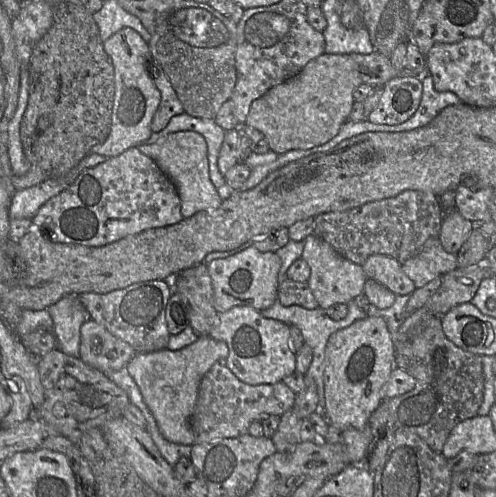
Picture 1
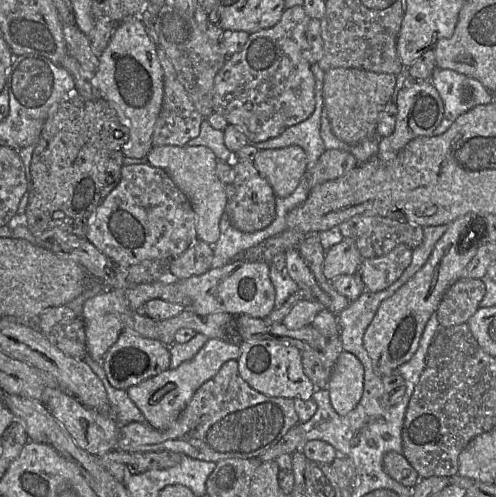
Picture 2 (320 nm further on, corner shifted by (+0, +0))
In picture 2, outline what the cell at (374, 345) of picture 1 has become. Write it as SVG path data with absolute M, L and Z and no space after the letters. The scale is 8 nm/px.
M466 214L451 222L422 268L380 304L363 336L363 345L380 376L392 374L412 358L430 316L437 311L447 289L460 279L461 272L475 256L479 246L467 243L465 232L477 217L478 214Z

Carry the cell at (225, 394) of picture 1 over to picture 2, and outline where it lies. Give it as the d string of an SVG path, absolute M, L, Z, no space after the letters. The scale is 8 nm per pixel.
M229 360L221 366L214 377L195 392L179 416L165 430L155 429L146 422L133 422L120 426L117 450L128 453L169 451L214 463L228 458L258 458L298 423L300 421L293 399L270 397L254 390L240 377L237 361Z

